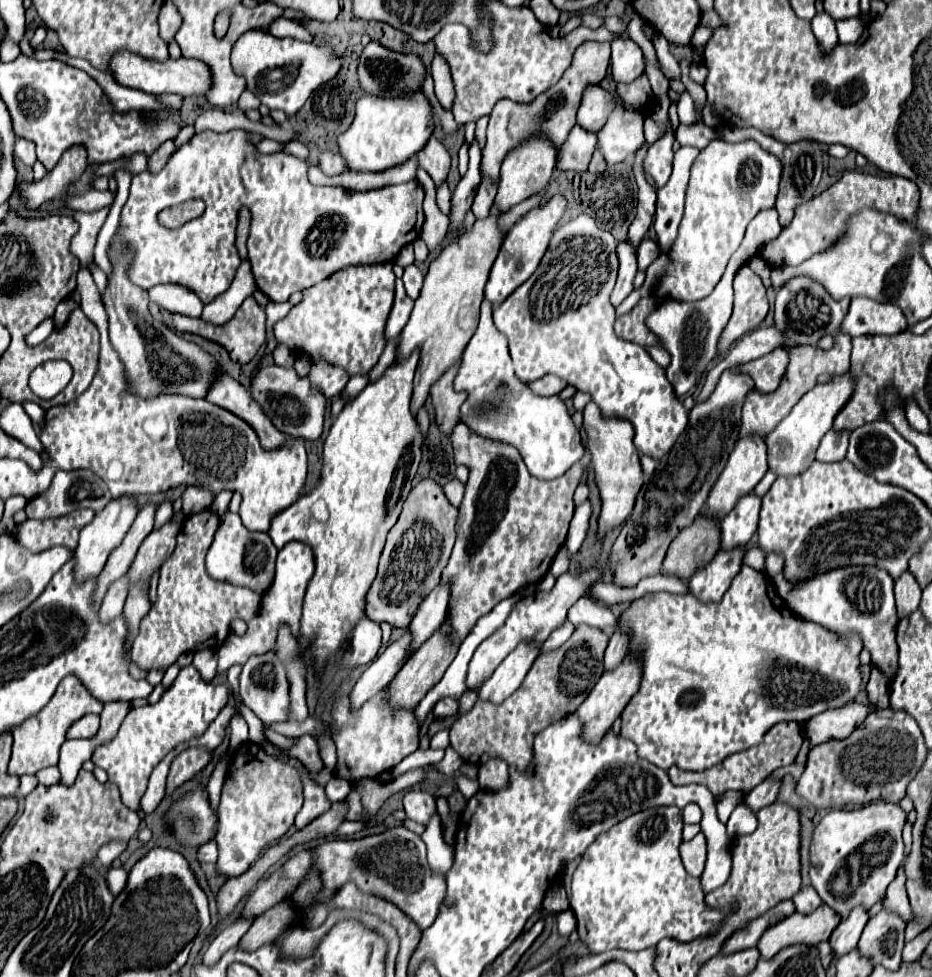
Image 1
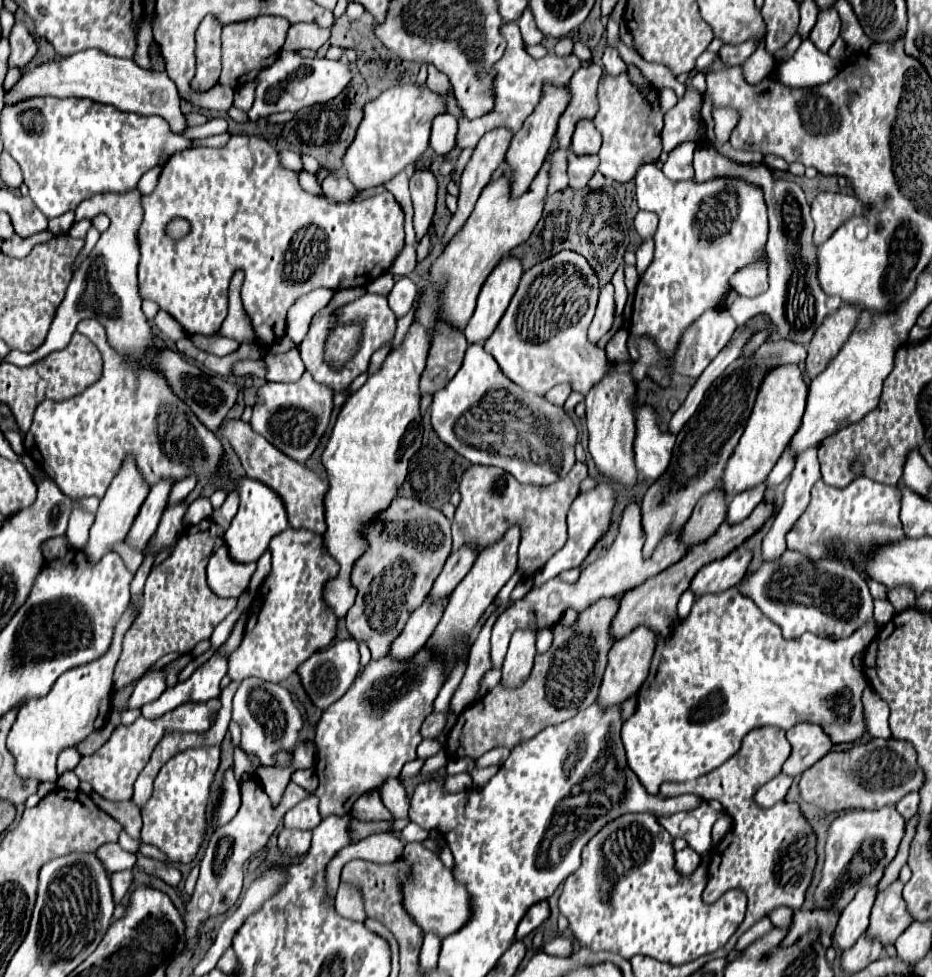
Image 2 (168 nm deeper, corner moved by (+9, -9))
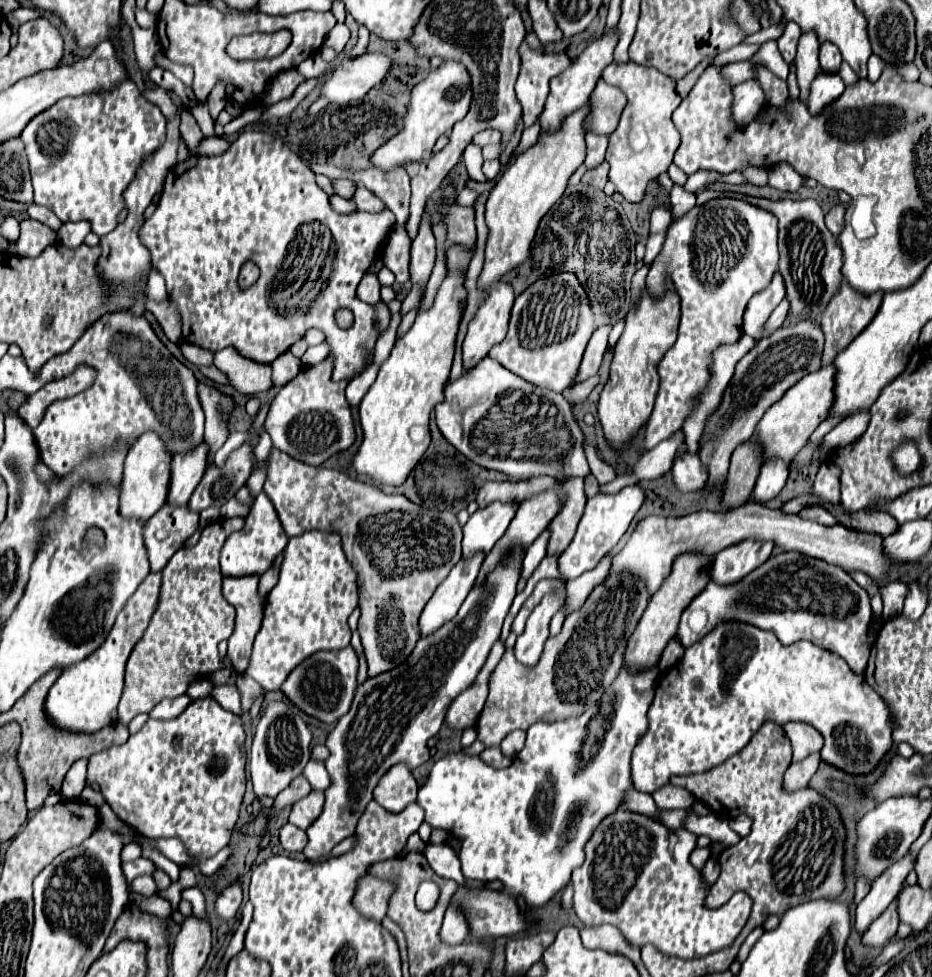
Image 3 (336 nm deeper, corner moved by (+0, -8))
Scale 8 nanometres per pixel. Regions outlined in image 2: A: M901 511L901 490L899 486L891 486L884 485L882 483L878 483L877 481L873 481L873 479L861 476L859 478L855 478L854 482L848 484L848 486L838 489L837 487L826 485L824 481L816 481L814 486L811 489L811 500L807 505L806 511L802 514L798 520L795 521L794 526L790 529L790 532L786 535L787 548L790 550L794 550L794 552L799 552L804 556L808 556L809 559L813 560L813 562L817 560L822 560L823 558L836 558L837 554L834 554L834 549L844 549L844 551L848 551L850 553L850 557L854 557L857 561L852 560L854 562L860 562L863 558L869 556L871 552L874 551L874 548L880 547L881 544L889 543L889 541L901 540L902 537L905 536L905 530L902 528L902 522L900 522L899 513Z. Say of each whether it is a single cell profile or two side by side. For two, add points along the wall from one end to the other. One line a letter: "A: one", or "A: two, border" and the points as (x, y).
A: one

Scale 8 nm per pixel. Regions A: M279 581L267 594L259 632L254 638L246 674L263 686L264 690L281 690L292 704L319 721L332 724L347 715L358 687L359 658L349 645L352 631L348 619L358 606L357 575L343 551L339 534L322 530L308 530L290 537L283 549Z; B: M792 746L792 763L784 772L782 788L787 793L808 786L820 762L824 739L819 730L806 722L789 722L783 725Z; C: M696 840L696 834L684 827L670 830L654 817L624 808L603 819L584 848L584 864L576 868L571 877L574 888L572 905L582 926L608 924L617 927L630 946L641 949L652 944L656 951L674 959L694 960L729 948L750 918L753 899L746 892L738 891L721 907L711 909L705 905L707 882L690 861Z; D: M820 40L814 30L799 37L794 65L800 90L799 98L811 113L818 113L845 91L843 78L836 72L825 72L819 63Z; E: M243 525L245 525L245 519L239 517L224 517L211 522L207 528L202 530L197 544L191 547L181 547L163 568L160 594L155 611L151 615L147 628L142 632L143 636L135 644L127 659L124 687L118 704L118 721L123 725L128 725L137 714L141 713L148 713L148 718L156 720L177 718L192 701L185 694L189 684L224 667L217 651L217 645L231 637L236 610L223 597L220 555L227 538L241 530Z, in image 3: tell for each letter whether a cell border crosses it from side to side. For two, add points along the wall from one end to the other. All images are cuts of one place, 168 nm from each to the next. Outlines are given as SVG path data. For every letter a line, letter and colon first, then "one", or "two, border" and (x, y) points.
A: two, border (349, 646), (311, 653), (290, 673), (280, 689)
B: two, border (819, 753), (807, 755), (799, 761), (792, 763)
C: one
D: two, border (820, 69), (811, 78), (810, 84), (807, 87), (806, 102)
E: two, border (184, 694), (163, 699), (148, 713)

